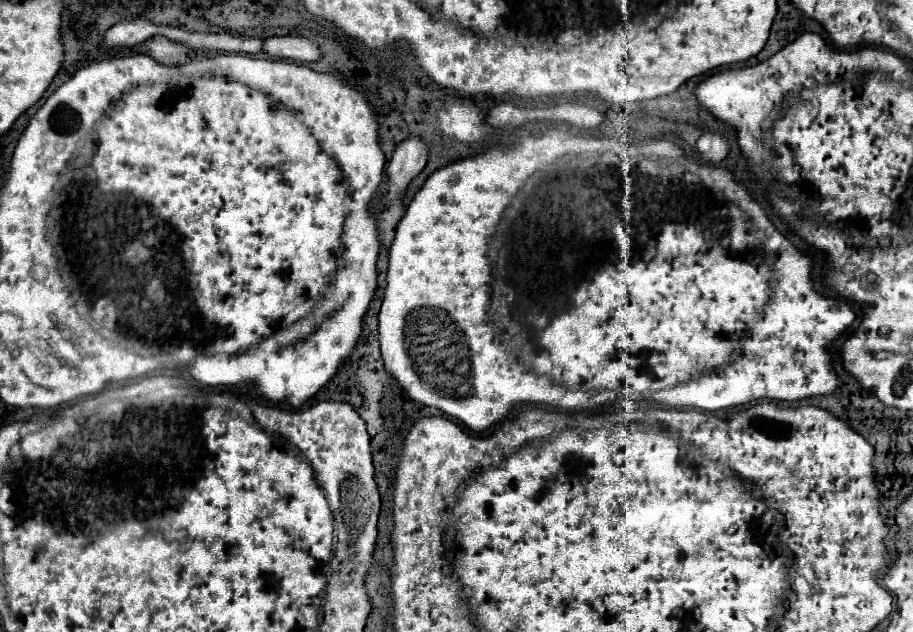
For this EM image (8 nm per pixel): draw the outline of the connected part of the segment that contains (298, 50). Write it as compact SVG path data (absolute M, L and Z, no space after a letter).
M286 35L286 37L270 37L264 43L264 51L280 57L280 59L290 59L296 63L312 63L322 57L318 43L298 37L298 35Z

